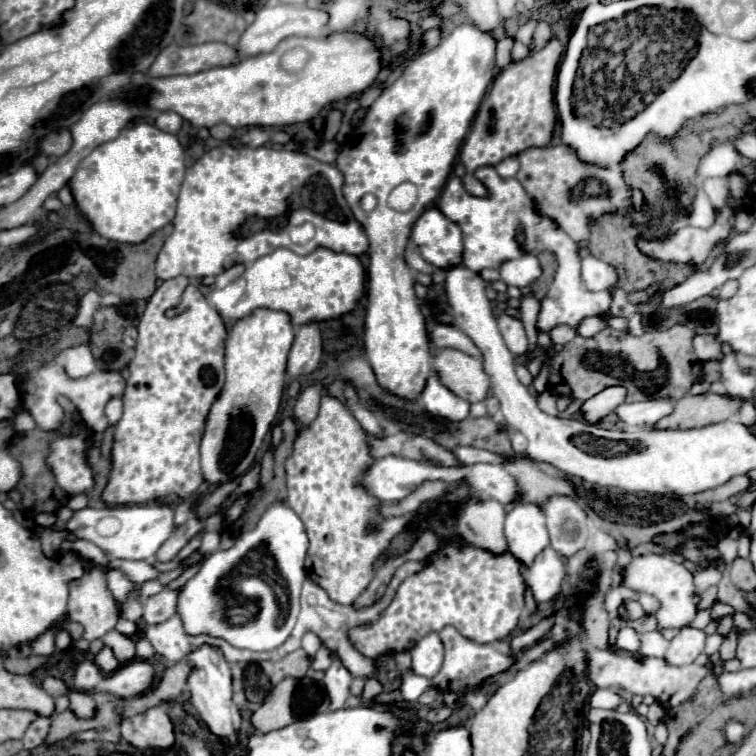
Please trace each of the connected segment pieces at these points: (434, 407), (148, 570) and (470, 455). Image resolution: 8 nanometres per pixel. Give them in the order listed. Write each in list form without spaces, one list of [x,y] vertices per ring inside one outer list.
[[[436,371],[428,377],[426,387],[420,395],[420,403],[424,405],[424,409],[428,413],[432,413],[436,417],[452,419],[452,421],[466,419],[468,411],[470,411],[470,403],[452,395],[452,391],[448,391],[448,387],[444,387],[444,383],[440,381]]]
[[[114,559],[112,567],[120,567],[130,579],[136,579],[136,583],[144,583],[148,579],[158,579],[160,571],[150,561],[122,561]]]
[[[460,446],[456,447],[452,453],[460,463],[498,463],[498,465],[504,463],[502,455],[482,451],[482,449],[476,449],[476,447]]]

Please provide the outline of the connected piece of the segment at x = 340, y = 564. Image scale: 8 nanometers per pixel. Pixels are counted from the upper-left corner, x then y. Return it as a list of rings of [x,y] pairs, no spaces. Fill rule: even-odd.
[[[330,395],[322,397],[318,417],[298,433],[294,453],[286,461],[288,505],[304,519],[310,539],[306,571],[314,583],[342,605],[354,603],[368,587],[374,575],[374,561],[406,525],[404,517],[392,517],[378,521],[378,531],[372,533],[368,529],[370,519],[378,519],[378,501],[368,499],[368,495],[356,487],[356,475],[372,461],[364,429],[344,403]]]

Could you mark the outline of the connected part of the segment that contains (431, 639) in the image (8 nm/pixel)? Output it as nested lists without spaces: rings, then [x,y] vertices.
[[[428,633],[420,643],[416,643],[416,659],[414,659],[414,647],[410,651],[412,655],[412,669],[416,675],[424,675],[432,679],[440,667],[444,657],[444,645],[438,633]]]

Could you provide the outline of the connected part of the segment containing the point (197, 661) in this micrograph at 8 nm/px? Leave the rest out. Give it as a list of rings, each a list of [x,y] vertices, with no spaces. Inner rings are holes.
[[[200,645],[192,649],[186,657],[190,663],[190,675],[188,675],[188,689],[190,689],[190,703],[196,707],[200,719],[208,725],[208,729],[224,737],[230,745],[236,745],[236,735],[240,729],[240,711],[232,701],[232,675],[230,665],[224,659],[222,651],[214,645]]]

